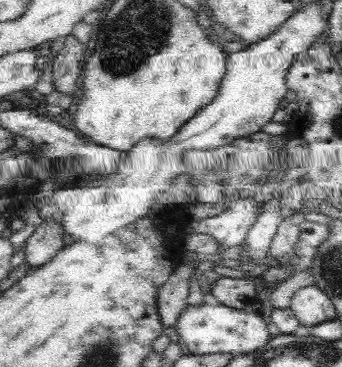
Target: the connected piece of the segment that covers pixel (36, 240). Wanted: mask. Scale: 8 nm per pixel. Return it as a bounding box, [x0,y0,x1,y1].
[24,220,64,269]

